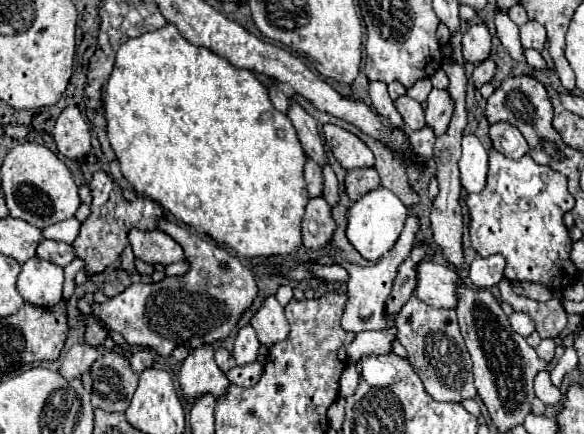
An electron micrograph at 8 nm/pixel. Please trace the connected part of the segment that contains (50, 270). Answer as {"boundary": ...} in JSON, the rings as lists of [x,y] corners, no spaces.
{"boundary":[[[37,256],[29,258],[17,276],[17,290],[27,302],[49,308],[63,298],[63,268]]]}

